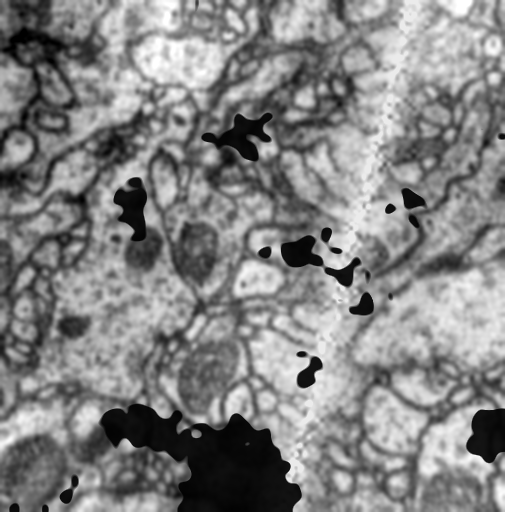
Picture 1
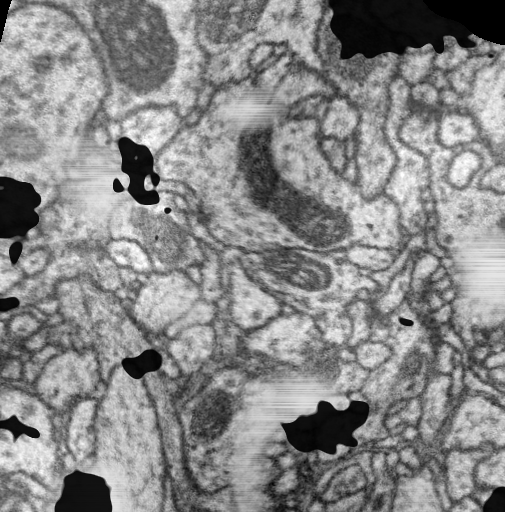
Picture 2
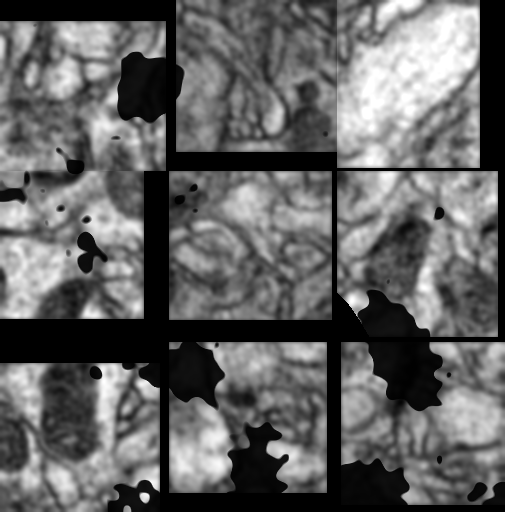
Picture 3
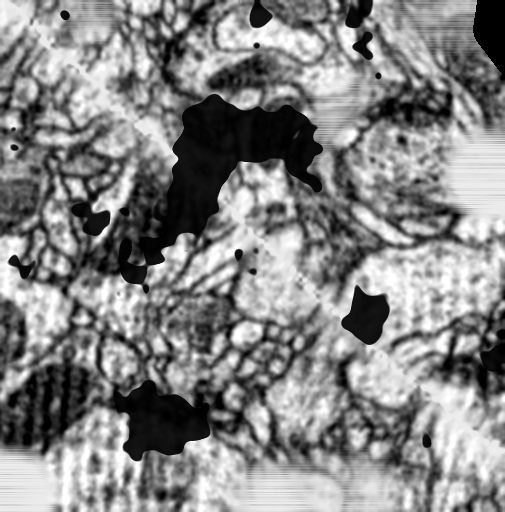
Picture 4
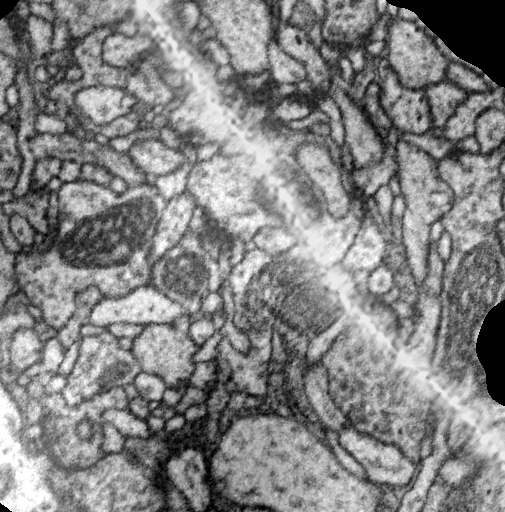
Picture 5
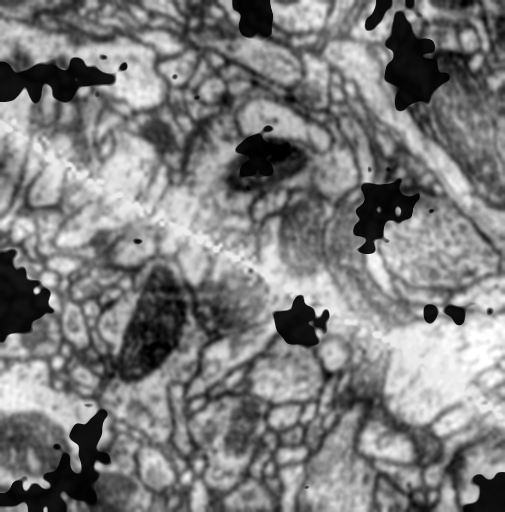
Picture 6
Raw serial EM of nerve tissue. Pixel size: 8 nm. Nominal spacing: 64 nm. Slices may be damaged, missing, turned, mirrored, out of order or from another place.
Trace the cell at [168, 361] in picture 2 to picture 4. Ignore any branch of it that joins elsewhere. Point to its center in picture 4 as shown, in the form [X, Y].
[319, 256]

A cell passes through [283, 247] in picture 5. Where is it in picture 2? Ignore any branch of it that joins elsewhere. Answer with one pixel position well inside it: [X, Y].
[369, 356]

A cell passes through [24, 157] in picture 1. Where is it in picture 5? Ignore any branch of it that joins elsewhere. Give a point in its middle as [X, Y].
[119, 51]

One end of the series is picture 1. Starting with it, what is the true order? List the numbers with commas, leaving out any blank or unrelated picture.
1, 2, 3, 4, 6, 5

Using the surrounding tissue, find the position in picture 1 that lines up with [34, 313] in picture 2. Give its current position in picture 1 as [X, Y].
[329, 473]

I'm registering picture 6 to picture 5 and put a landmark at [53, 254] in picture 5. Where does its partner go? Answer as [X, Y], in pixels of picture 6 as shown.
[123, 377]

